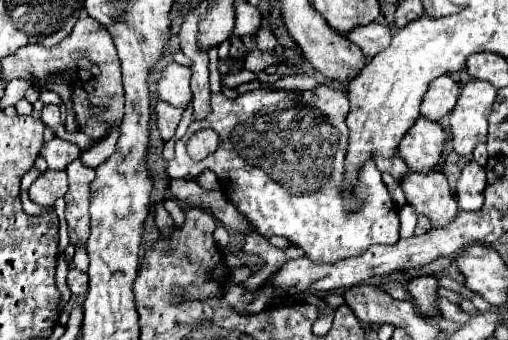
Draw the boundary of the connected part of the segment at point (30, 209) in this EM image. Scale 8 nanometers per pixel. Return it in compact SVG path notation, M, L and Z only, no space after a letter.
M21 191L19 195L22 203L23 210L27 215L31 217L41 217L41 215L47 215L51 209L49 207L41 207L41 205L35 205L29 201L28 191Z

